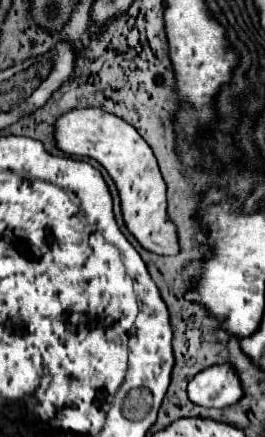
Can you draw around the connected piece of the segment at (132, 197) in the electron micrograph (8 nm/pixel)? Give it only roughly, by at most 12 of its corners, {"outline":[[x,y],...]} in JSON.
{"outline":[[104,109],[56,119],[58,151],[90,157],[146,251],[178,253],[150,145]]}

